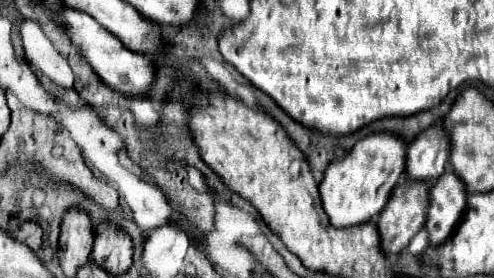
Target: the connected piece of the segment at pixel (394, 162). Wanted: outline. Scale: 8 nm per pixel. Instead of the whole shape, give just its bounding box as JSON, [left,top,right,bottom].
[319,132,407,228]

